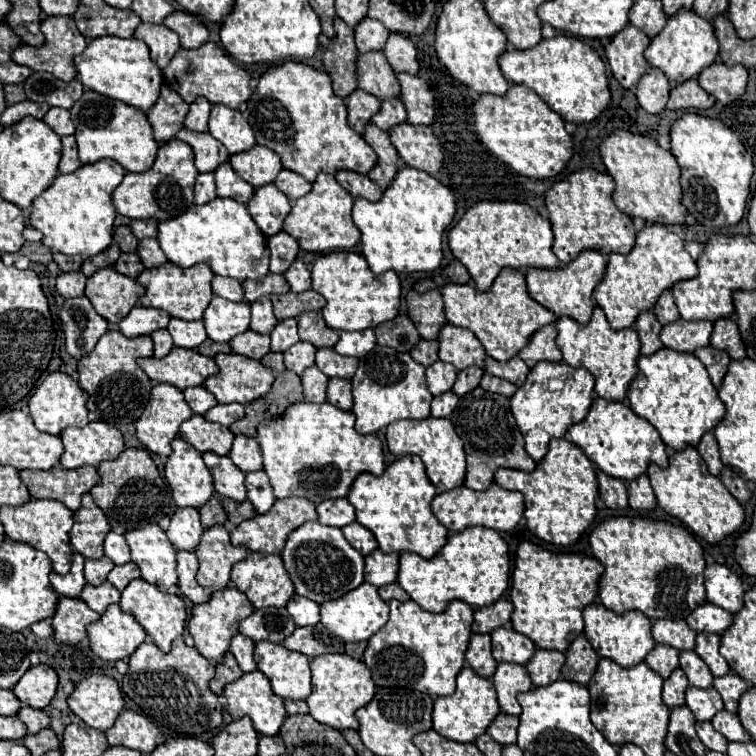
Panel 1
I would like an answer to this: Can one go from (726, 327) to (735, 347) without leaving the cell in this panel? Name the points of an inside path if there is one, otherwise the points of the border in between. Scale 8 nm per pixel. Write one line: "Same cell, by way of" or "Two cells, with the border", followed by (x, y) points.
Same cell, by way of (735, 337)

